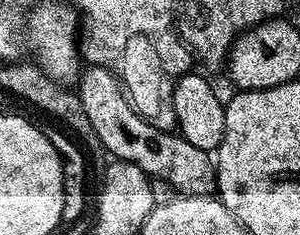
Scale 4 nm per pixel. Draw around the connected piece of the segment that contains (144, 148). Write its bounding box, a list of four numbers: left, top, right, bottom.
[76,64,216,197]

